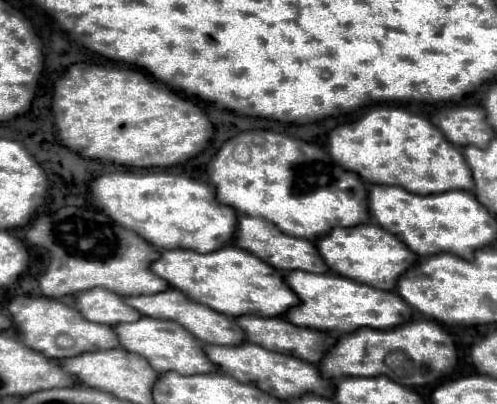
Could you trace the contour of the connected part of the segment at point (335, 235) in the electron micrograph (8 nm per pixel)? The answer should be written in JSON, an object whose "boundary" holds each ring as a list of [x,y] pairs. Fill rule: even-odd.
{"boundary":[[[361,224],[355,228],[333,228],[327,236],[317,240],[317,248],[337,274],[351,280],[375,286],[379,290],[395,290],[397,280],[417,262],[417,254],[407,248],[405,242],[385,232],[377,224]]]}

